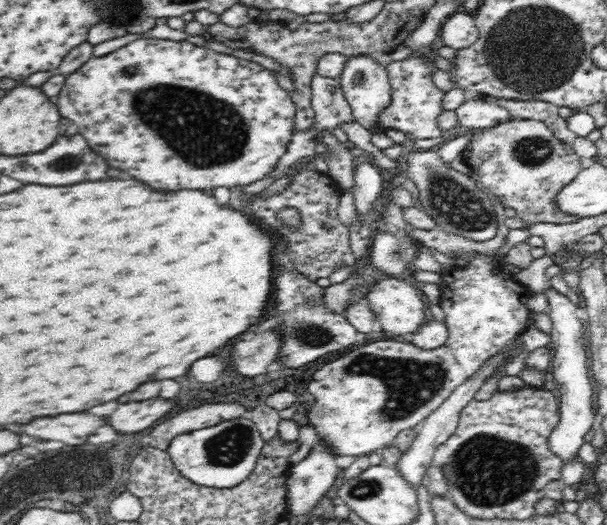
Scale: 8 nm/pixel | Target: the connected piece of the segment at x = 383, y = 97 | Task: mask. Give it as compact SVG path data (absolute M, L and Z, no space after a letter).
M372 55L352 56L348 59L342 75L340 75L341 90L352 108L353 119L373 133L385 133L380 126L380 117L382 111L390 107L392 103L392 84L390 83L387 70L380 67L374 60Z

